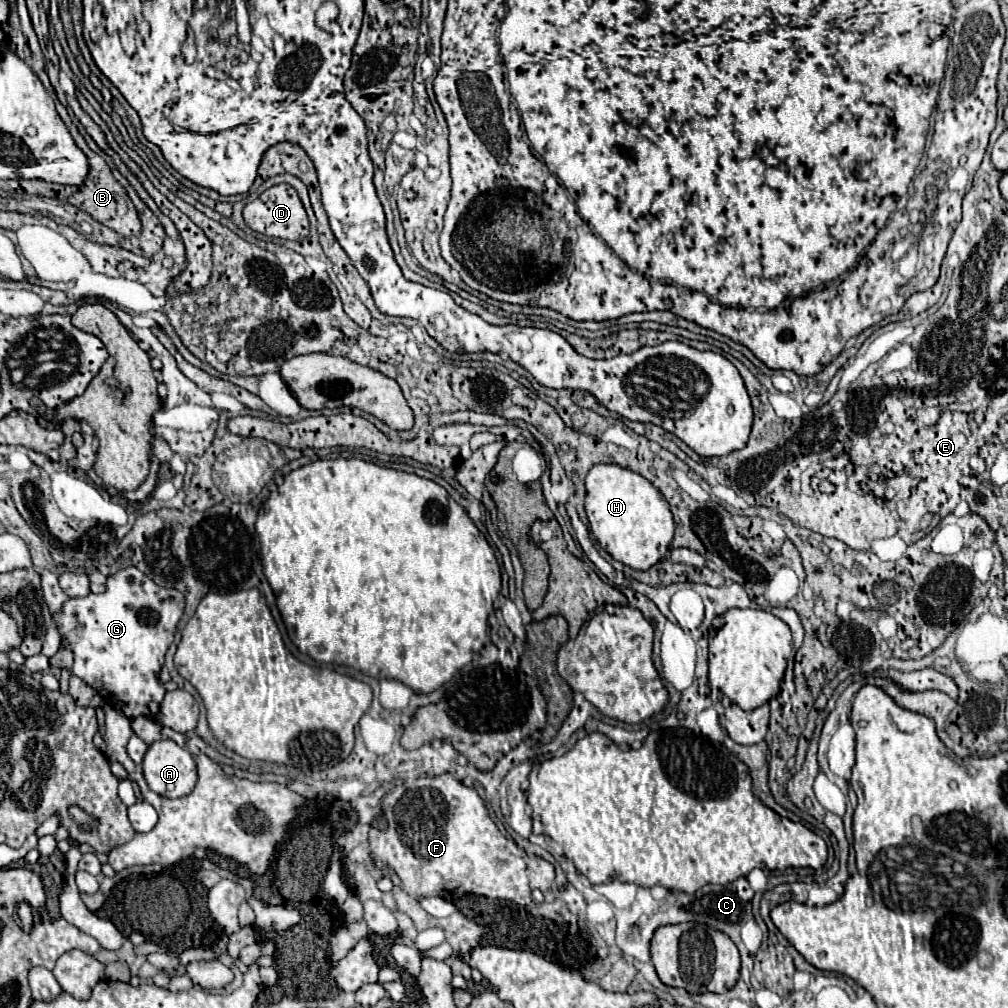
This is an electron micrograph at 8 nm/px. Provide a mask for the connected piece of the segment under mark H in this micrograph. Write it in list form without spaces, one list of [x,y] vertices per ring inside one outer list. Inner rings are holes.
[[[594,465],[586,475],[586,515],[598,545],[616,561],[646,571],[670,553],[674,521],[668,501],[642,475],[620,465]]]

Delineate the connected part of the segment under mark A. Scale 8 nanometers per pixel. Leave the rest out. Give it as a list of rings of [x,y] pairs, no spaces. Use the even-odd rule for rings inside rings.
[[[172,739],[154,741],[148,747],[142,773],[154,793],[172,799],[188,795],[198,781],[192,755]]]

